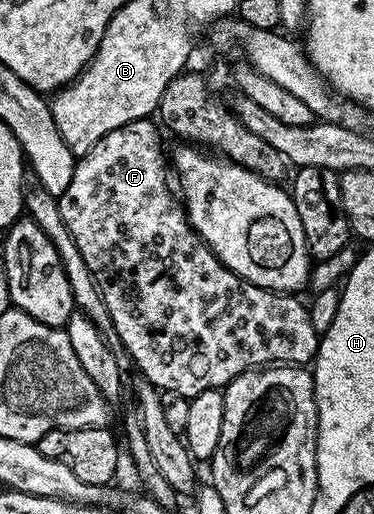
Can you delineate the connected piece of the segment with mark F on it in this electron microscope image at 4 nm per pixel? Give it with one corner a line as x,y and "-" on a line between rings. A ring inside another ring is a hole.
152,118
147,119
136,119
135,121
131,121
127,125
123,125
119,129
111,129
111,133
107,133
104,135
102,139
98,143
96,143
92,149
83,156
80,156
76,160
75,166
73,168
73,176
71,177
71,181
67,185
67,189
60,195
58,198
57,204
59,205
59,213
63,217
63,221
67,225
67,229
71,233
71,237
75,241
75,245
79,249
79,253
83,253
83,261
87,261
87,269
91,269
91,273
93,274
93,279
97,283
97,288
101,291
101,296
103,297
103,301
107,305
107,313
111,313
111,321
115,325
115,333
119,337
119,341
121,342
122,347
124,347
125,352
129,355
132,366
134,368
138,367
141,372
139,372
140,378
146,379
149,383
157,383
159,377
157,377
157,363
159,366
165,370
165,375
169,379
160,380
159,387
161,391
170,391
171,393
179,393
180,395
187,396
195,396
199,393
203,393
207,389
211,389
212,387
218,389
224,389
224,387
230,383
235,377
239,377
244,371
252,371
254,369
260,369
263,367
268,367
270,365
277,364
285,364
285,365
309,365
314,362
316,353
317,353
317,344
319,342
319,332
313,328
311,325
311,317
309,316
308,306
303,302
300,303
300,298
294,297
289,293
278,293
275,291
268,291
266,287
256,287
255,284
249,283
245,279
241,279
238,277
231,269
227,269
223,264
221,264
221,260
217,258
216,255
210,251
209,247
203,240
201,236
197,234
196,231
193,230
192,225
189,223
188,214
183,206
182,200
178,198
175,194
174,188
173,191
169,188
169,179
165,176
165,167
167,171
167,151
165,155
165,151
161,148
161,135
157,132
158,124
154,122
-
157,255
197,255
194,259
177,259
174,263
169,263
165,267
165,272
162,275
157,275

